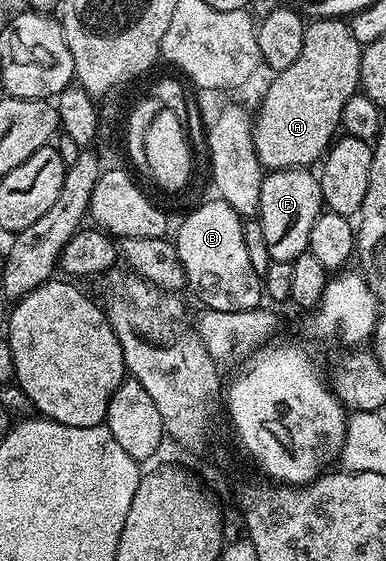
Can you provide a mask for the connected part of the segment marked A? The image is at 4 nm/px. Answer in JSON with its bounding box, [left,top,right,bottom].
[252,17,362,171]

